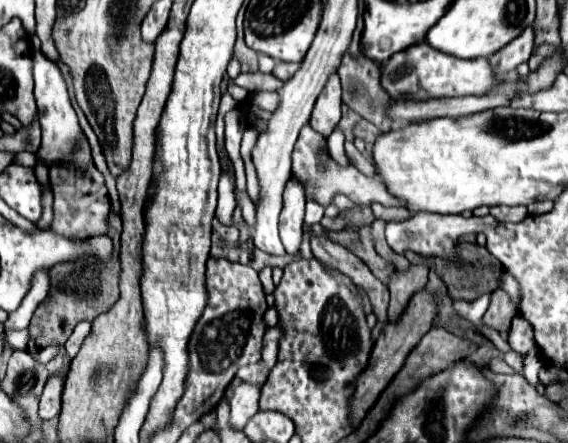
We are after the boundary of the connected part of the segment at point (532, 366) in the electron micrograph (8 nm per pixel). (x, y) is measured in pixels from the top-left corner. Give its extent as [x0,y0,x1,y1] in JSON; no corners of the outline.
[523,349,545,387]

